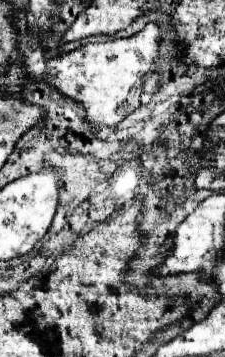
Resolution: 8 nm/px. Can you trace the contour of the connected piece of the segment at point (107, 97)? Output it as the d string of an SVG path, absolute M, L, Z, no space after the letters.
M147 23L147 27L133 37L117 41L117 49L83 49L83 55L57 55L55 59L45 61L45 73L39 77L39 81L45 81L47 85L55 87L63 97L77 101L83 105L87 121L91 125L117 125L125 115L135 111L139 107L139 97L143 89L143 77L149 73L153 61L157 59L159 49L159 27L155 23Z

